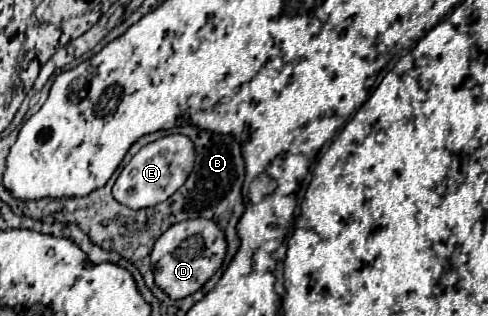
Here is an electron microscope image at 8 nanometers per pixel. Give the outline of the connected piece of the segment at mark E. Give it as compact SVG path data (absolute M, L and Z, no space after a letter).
M171 134L165 138L159 138L147 146L143 146L131 162L121 170L115 186L113 186L113 198L119 204L125 204L133 210L149 208L159 202L165 202L171 194L175 194L191 174L195 164L195 150L187 136L183 134Z

